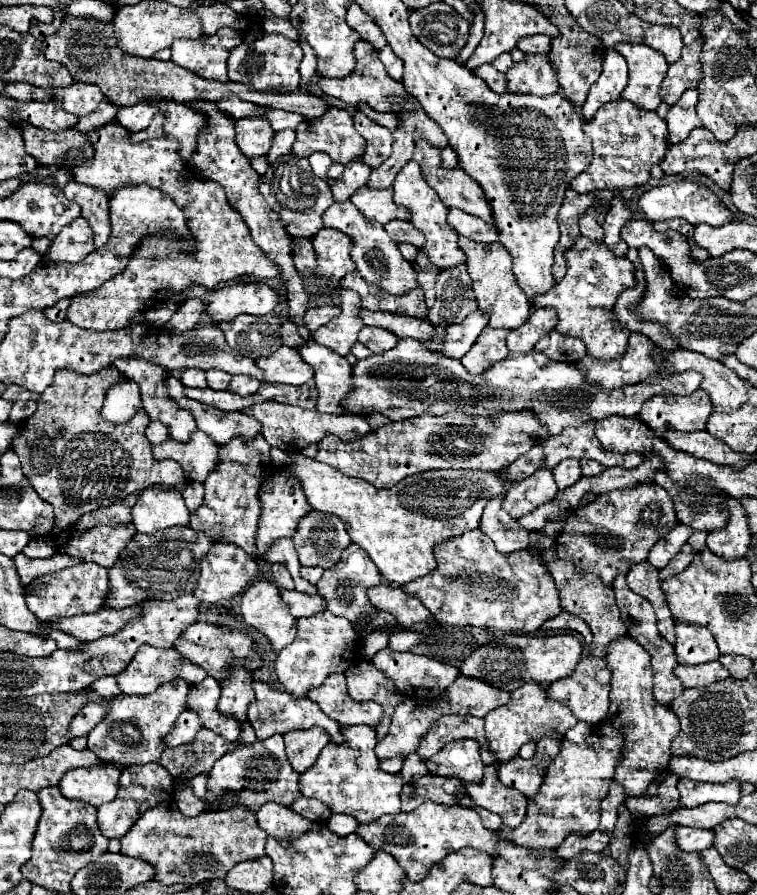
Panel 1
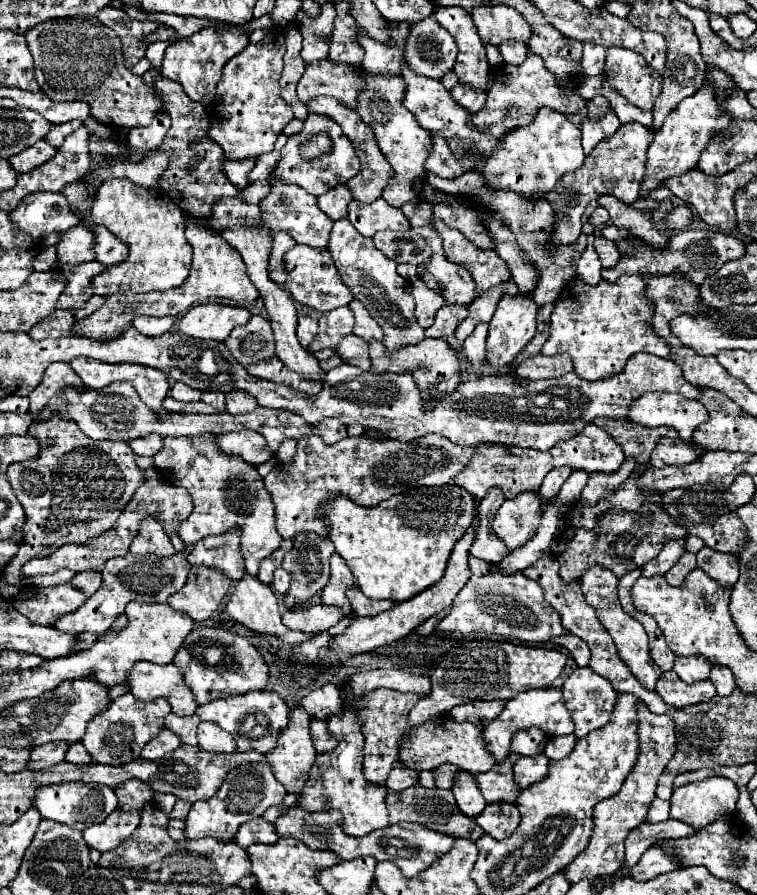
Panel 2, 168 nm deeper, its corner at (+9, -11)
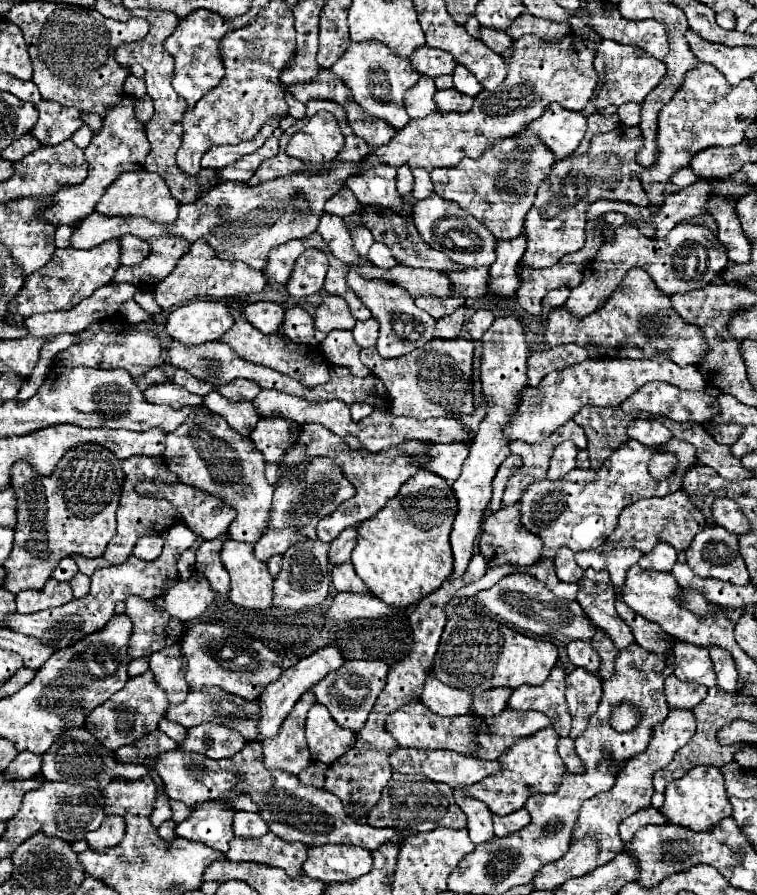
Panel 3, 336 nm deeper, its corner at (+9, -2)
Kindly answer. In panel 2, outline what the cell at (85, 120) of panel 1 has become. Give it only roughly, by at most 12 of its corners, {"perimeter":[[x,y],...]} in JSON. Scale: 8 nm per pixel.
{"perimeter":[[52,125],[45,140],[59,148],[68,136],[64,127]]}

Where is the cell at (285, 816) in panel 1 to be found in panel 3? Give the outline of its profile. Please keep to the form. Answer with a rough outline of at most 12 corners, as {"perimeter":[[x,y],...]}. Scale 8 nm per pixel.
{"perimeter":[[235,811],[233,833],[259,837],[267,833],[259,813]]}

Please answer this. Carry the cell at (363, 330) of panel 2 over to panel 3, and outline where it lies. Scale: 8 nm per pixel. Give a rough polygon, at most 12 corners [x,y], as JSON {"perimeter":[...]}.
{"perimeter":[[375,319],[357,321],[353,337],[361,347],[375,345],[379,325]]}

